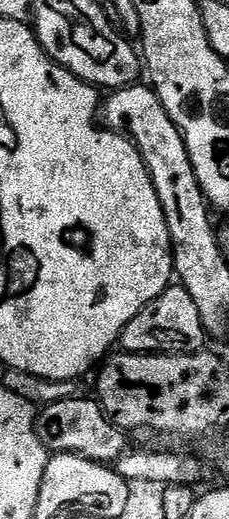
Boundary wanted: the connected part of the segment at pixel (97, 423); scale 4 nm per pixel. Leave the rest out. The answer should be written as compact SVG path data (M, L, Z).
M75 396L56 400L52 404L41 407L35 413L34 428L36 436L40 438L40 444L44 444L44 448L49 450L51 455L75 454L84 460L114 464L117 463L120 455L125 454L128 450L128 444L126 444L127 431L121 430L102 411L102 405L93 397Z

